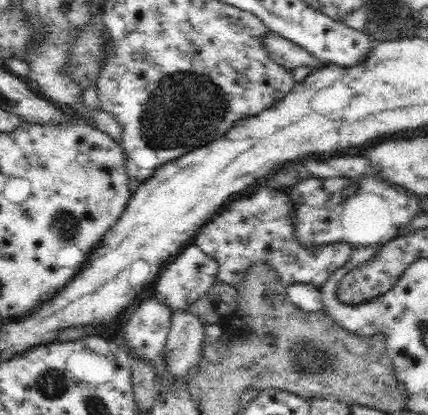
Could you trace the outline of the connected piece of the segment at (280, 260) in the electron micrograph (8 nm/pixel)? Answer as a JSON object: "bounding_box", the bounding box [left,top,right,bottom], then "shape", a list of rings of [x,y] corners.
{"bounding_box":[195,186,354,289],"shape":[[[262,186],[249,197],[230,201],[222,213],[201,227],[195,244],[218,262],[216,279],[236,289],[247,269],[260,262],[272,266],[286,285],[307,283],[320,288],[331,273],[350,259],[354,247],[348,242],[306,247],[296,237],[294,220],[295,207],[285,190]]]}

